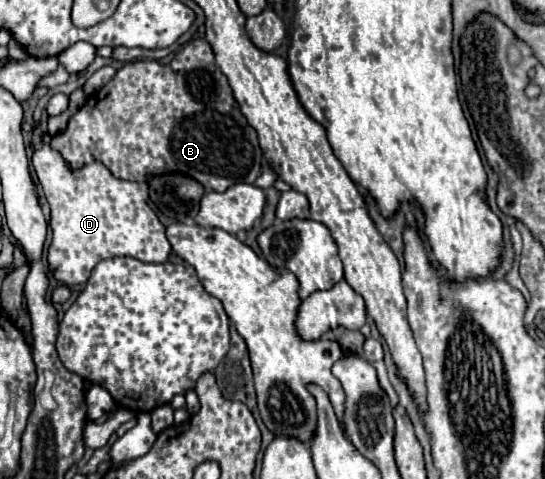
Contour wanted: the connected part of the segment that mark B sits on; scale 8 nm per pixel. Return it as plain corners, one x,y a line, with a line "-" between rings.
206,40
188,42
168,64
160,64
158,60
124,64
100,92
88,96
86,104
70,118
68,128
52,136
50,146
58,150
72,168
98,160
108,166
116,178
136,182
148,180
154,174
184,172
196,178
206,190
216,192
222,192
236,182
254,184
262,172
262,150
256,130
240,112
232,88
216,66
214,52

